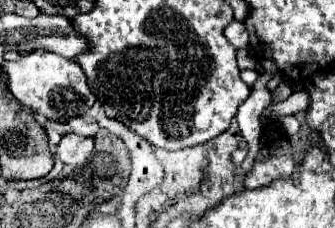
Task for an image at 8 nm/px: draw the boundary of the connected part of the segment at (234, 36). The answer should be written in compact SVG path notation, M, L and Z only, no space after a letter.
M233 21L225 27L225 37L227 41L235 47L235 49L245 49L249 47L249 35L247 35L247 29L245 25L241 25L239 21Z

